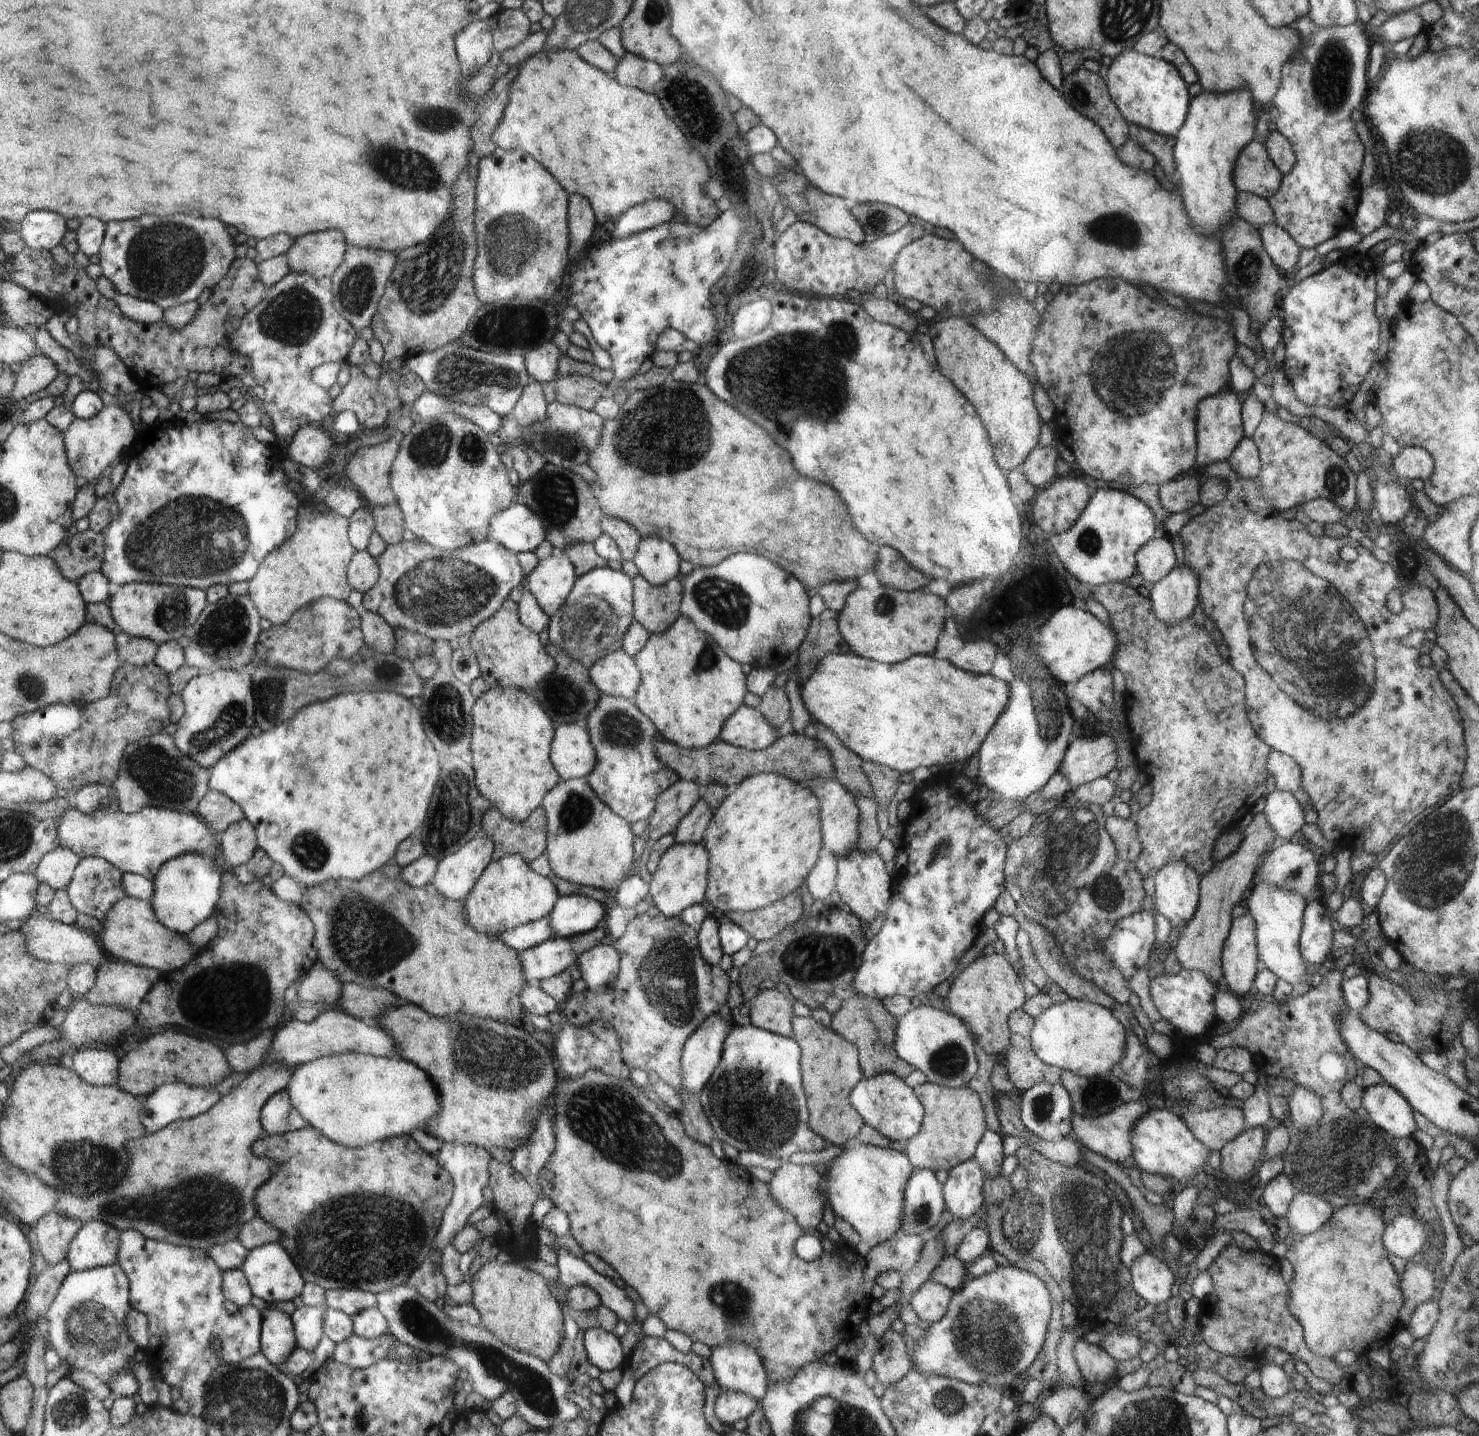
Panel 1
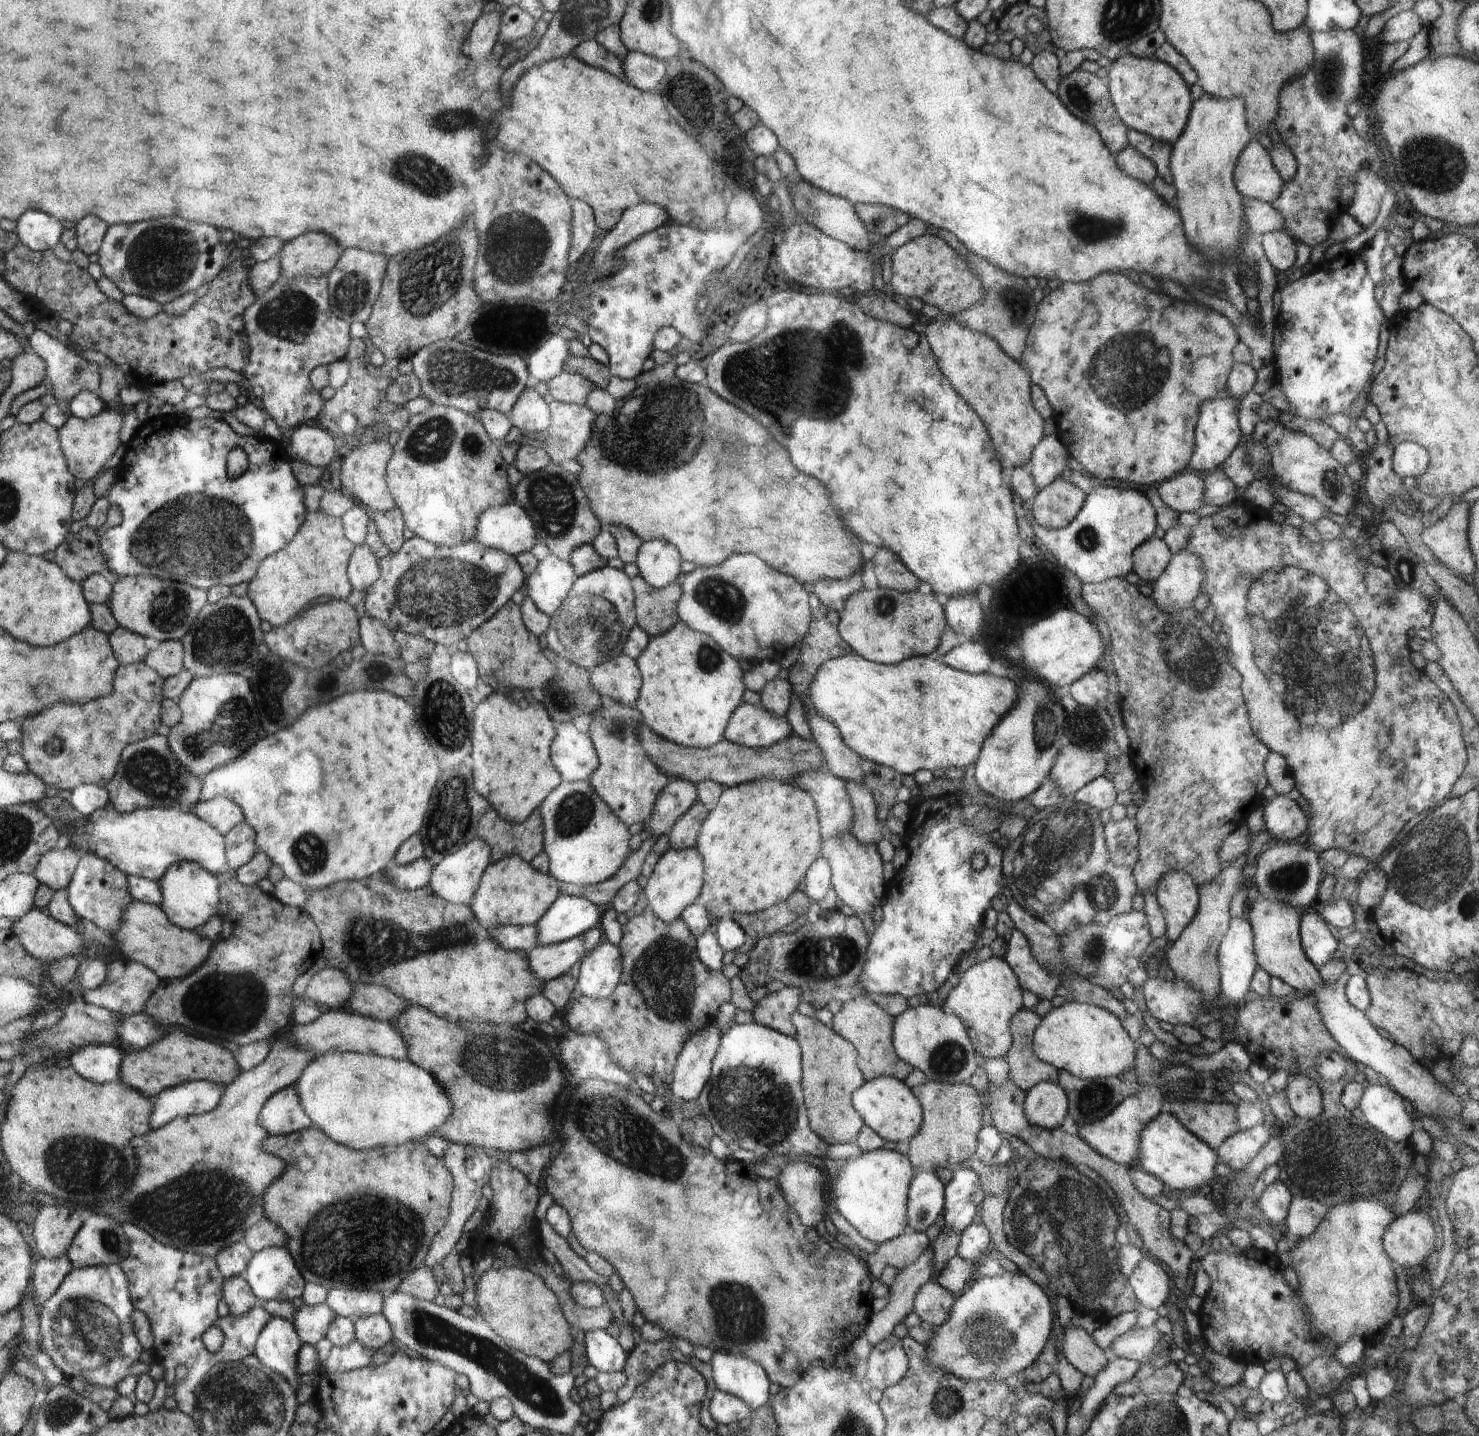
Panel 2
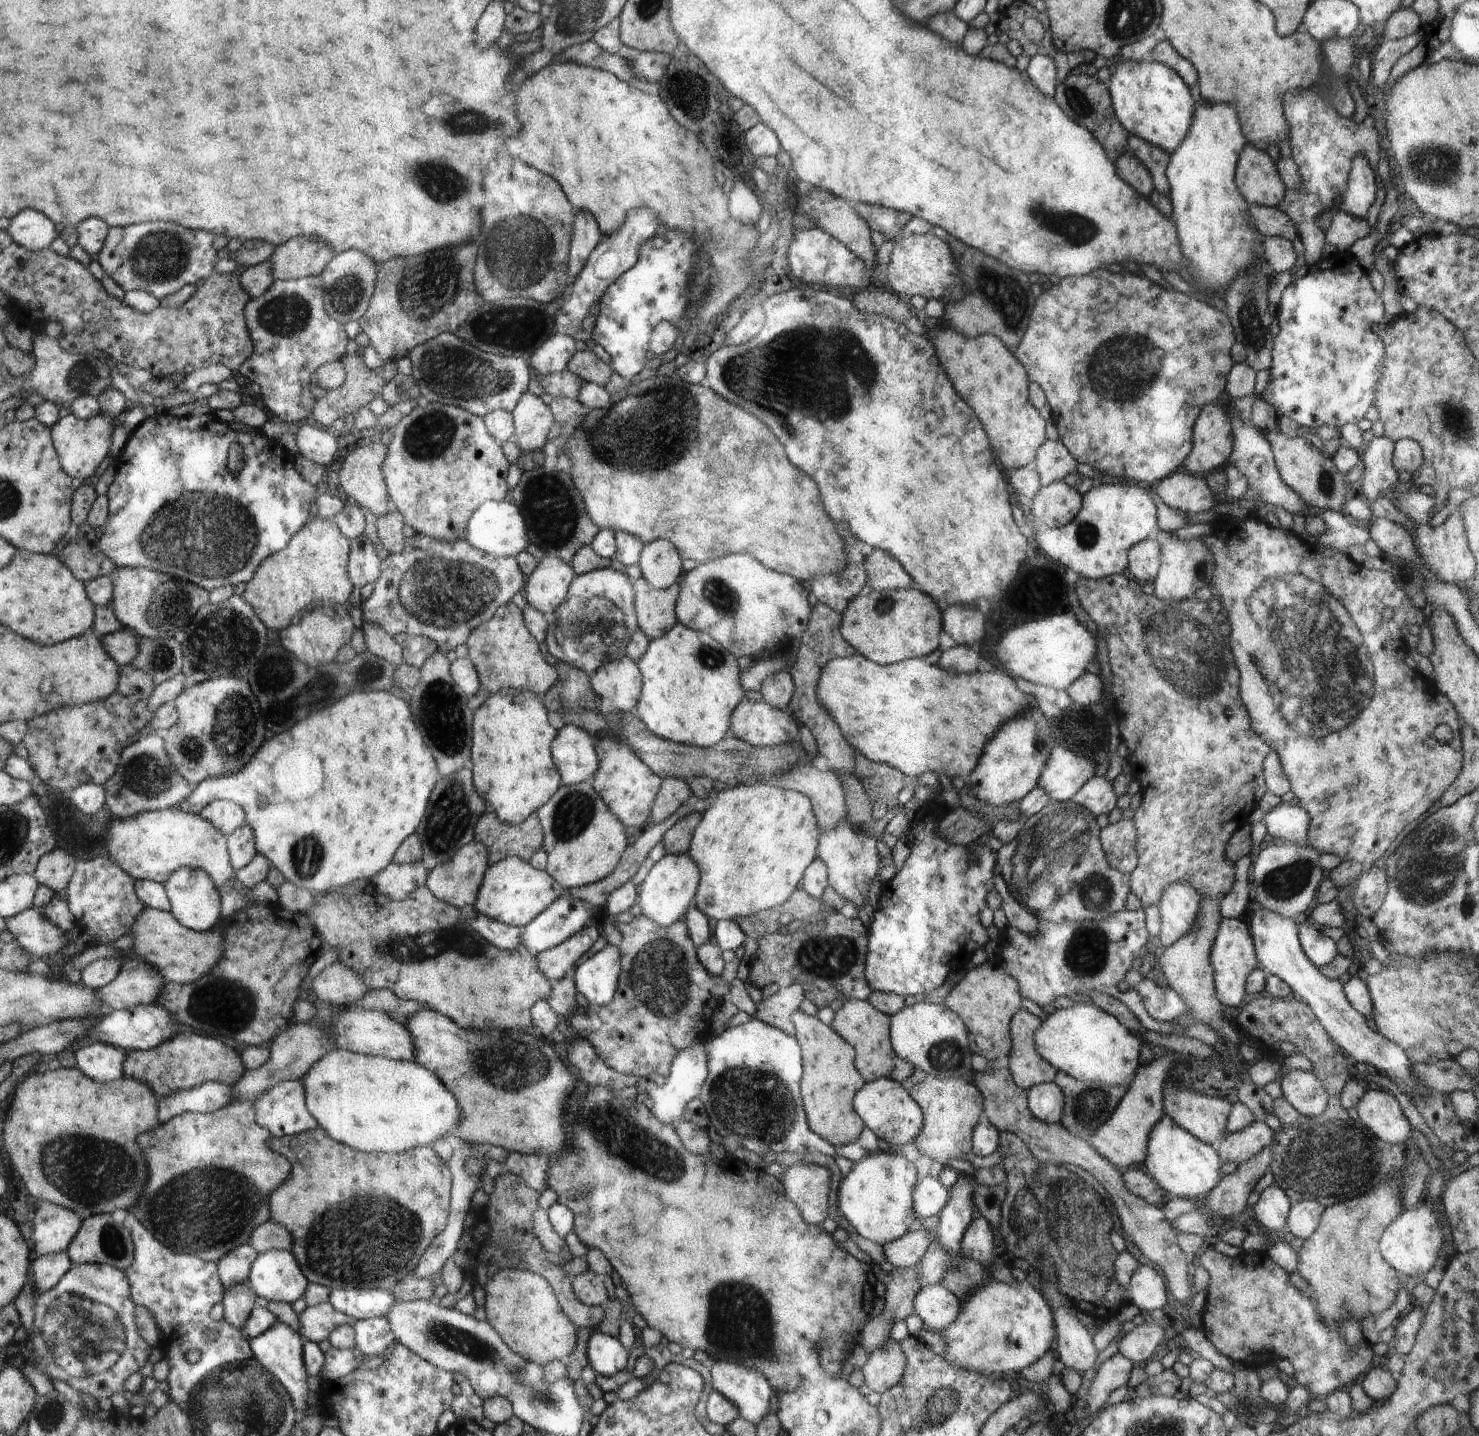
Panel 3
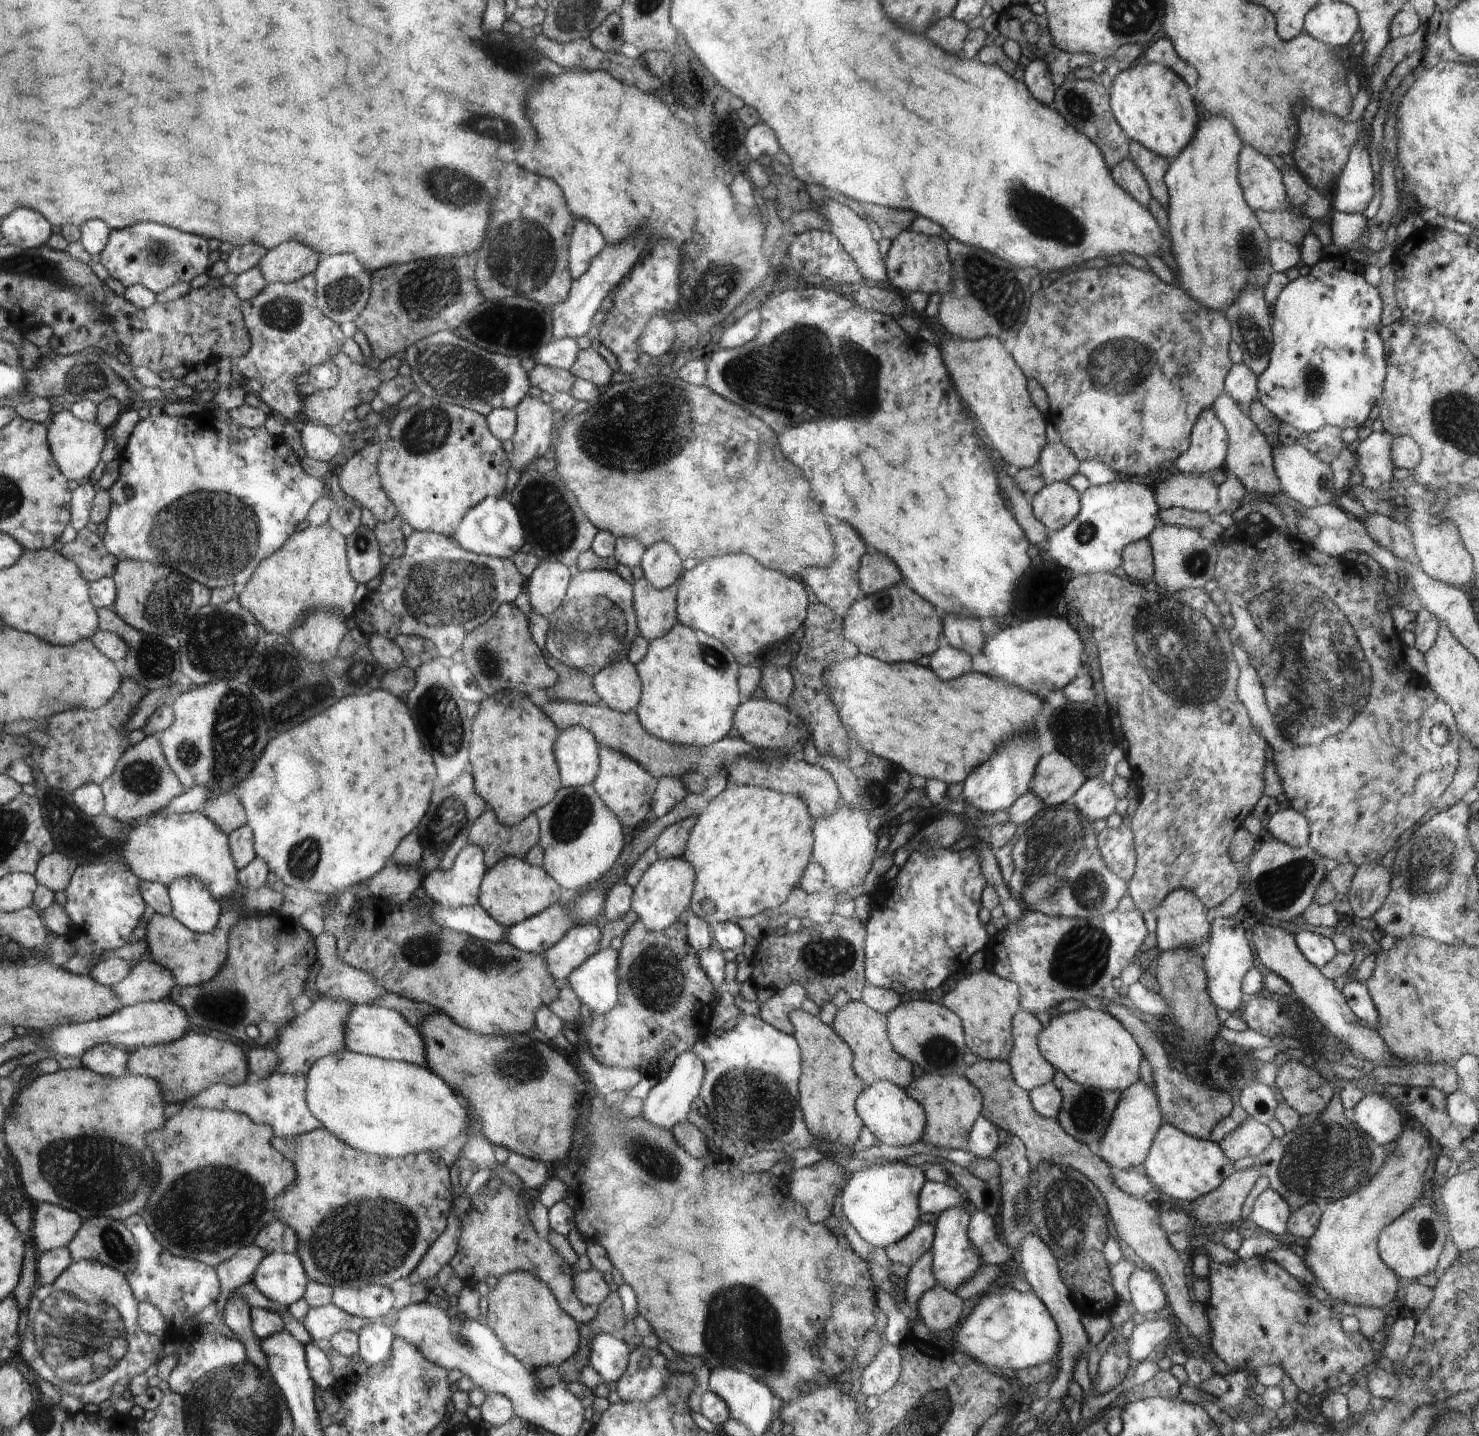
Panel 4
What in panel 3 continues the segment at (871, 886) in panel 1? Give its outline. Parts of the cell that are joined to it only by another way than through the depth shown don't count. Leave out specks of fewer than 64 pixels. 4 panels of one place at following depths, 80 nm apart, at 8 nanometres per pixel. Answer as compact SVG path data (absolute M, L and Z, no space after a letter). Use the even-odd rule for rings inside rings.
M847 819L832 830L820 831L817 858L827 866L828 884L846 903L852 902L860 910L868 898L868 888L878 872L880 858L876 852L876 840L864 830L856 830Z

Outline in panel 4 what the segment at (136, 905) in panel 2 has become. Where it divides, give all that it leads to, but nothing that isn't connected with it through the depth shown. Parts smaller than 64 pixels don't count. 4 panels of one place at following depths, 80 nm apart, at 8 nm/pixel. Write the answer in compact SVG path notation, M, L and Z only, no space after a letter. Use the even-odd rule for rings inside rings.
M220 900L223 905L223 916L220 916L220 923L215 931L208 933L193 932L176 920L172 915L160 916L152 914L146 922L146 944L148 944L148 957L160 966L168 968L174 974L176 985L184 988L206 984L223 970L228 958L230 945L230 934L241 920L246 916L252 916L255 911L252 908L234 908L236 900Z

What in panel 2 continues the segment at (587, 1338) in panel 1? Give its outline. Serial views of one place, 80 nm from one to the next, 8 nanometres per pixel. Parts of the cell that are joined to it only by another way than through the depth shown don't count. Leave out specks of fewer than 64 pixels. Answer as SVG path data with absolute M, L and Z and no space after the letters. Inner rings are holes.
M588 1331L585 1334L586 1358L588 1362L602 1372L620 1372L627 1366L626 1352L606 1331Z

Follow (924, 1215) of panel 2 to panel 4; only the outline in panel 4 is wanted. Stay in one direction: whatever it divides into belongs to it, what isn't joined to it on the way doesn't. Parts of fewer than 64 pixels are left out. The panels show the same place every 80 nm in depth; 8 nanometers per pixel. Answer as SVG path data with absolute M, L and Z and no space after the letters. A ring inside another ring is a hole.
M928 1181L919 1196L919 1208L924 1215L940 1215L948 1208L960 1206L960 1194L946 1184Z

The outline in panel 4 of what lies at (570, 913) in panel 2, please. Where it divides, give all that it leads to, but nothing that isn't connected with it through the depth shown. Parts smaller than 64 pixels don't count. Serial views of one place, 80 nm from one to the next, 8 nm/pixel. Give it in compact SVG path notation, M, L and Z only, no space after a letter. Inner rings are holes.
M559 902L554 907L540 912L540 915L506 927L505 942L528 953L543 954L554 946L574 924L566 910L568 910L566 904Z

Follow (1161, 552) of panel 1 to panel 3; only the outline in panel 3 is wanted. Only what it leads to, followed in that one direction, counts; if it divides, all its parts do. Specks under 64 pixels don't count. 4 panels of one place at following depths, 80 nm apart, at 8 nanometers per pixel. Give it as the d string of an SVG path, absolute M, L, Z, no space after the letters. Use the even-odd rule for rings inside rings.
M1149 537L1132 546L1128 550L1127 558L1127 568L1135 580L1149 587L1160 569L1160 544Z

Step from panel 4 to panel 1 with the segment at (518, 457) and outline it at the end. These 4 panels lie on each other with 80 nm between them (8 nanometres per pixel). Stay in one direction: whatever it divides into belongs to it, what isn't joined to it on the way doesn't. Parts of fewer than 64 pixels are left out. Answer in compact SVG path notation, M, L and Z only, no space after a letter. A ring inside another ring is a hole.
M532 379L532 382L524 387L511 416L518 419L523 425L529 425L541 421L546 413L547 402L542 384Z

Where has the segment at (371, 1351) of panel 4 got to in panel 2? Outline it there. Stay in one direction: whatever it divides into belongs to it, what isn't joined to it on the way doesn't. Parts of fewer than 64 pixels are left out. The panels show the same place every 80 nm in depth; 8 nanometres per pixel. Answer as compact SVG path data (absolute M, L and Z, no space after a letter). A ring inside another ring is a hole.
M382 1313L355 1319L355 1338L364 1346L377 1350L393 1338L391 1326Z

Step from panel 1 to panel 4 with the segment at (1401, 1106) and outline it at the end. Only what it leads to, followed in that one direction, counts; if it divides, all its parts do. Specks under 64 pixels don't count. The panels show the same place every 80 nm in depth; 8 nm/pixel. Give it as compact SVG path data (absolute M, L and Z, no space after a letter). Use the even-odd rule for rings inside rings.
M1367 1094L1354 1106L1353 1123L1376 1144L1394 1143L1402 1134L1401 1111L1380 1094Z

